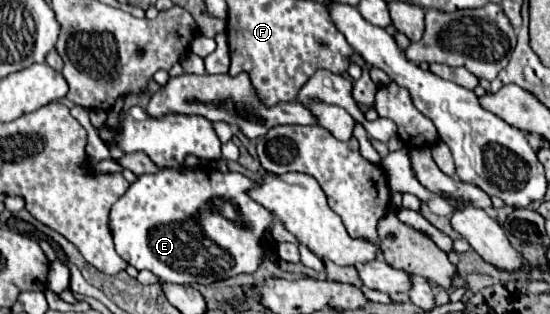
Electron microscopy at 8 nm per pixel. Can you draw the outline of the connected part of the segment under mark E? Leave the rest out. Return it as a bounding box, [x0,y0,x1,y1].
[112,167,272,285]

